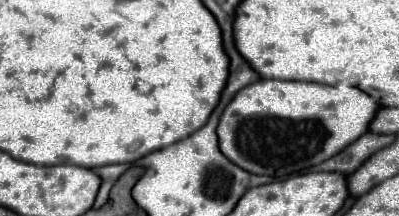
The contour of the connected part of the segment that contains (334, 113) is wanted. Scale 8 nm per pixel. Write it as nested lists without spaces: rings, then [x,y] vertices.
[[[259,79],[225,107],[217,127],[219,147],[227,159],[249,173],[285,177],[341,153],[369,131],[377,109],[377,101],[357,87]]]

